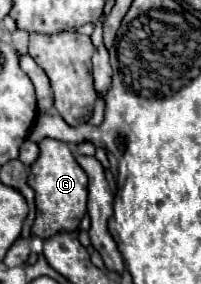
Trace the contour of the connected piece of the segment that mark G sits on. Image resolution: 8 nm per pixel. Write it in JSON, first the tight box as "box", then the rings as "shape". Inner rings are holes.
{"box":[28,139,88,239],"shape":[[[44,139],[40,143],[38,159],[28,167],[28,185],[34,189],[36,199],[36,219],[32,233],[48,239],[60,231],[74,231],[86,213],[88,201],[88,177],[84,169],[76,163],[70,147],[62,141]]]}

